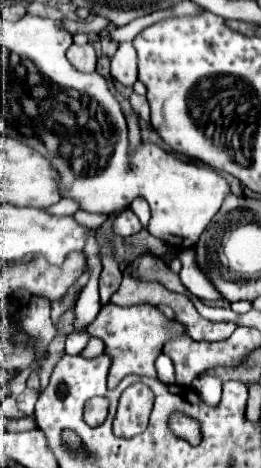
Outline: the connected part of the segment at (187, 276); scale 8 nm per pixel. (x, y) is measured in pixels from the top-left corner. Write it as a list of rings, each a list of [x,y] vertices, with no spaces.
[[[192,248],[182,250],[178,256],[180,256],[180,260],[182,260],[180,278],[182,278],[184,286],[186,286],[192,294],[196,294],[196,296],[202,298],[202,300],[218,300],[218,298],[222,298],[222,296],[216,292],[216,288],[212,288],[212,284],[206,280],[206,276],[198,270]]]

